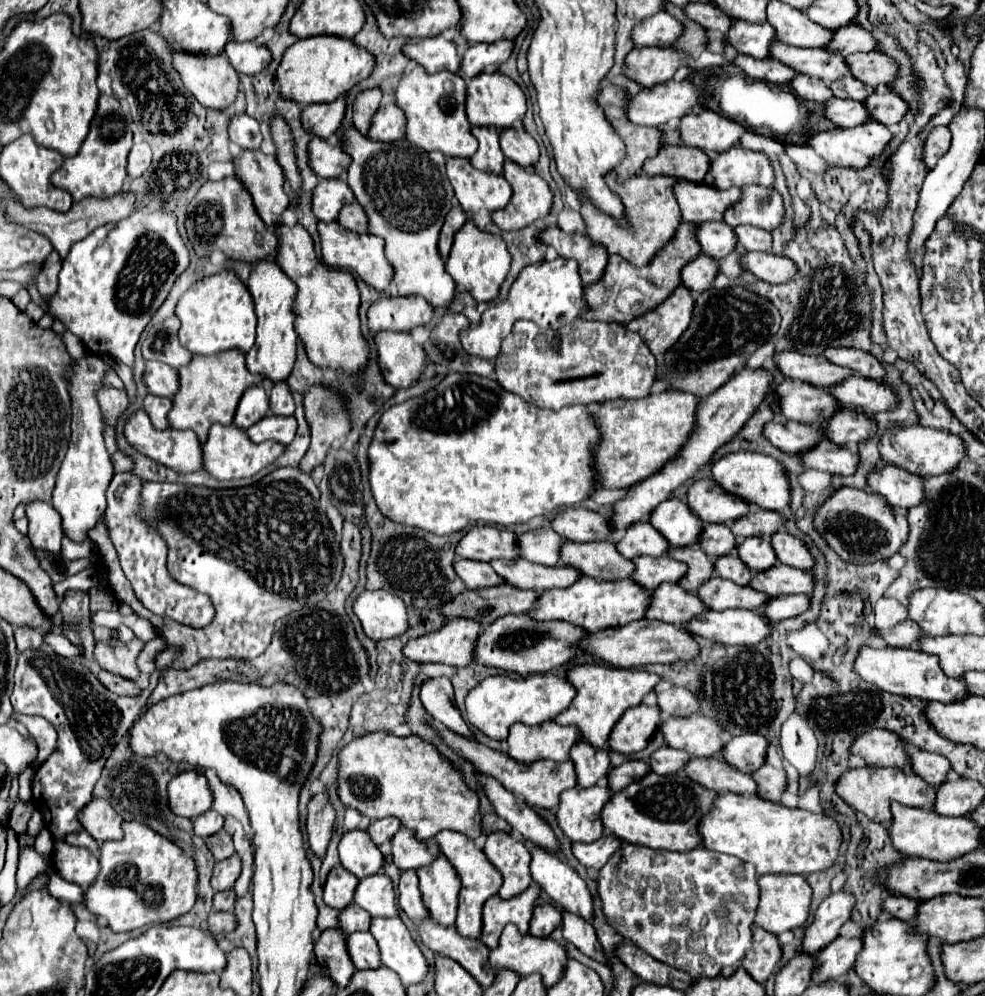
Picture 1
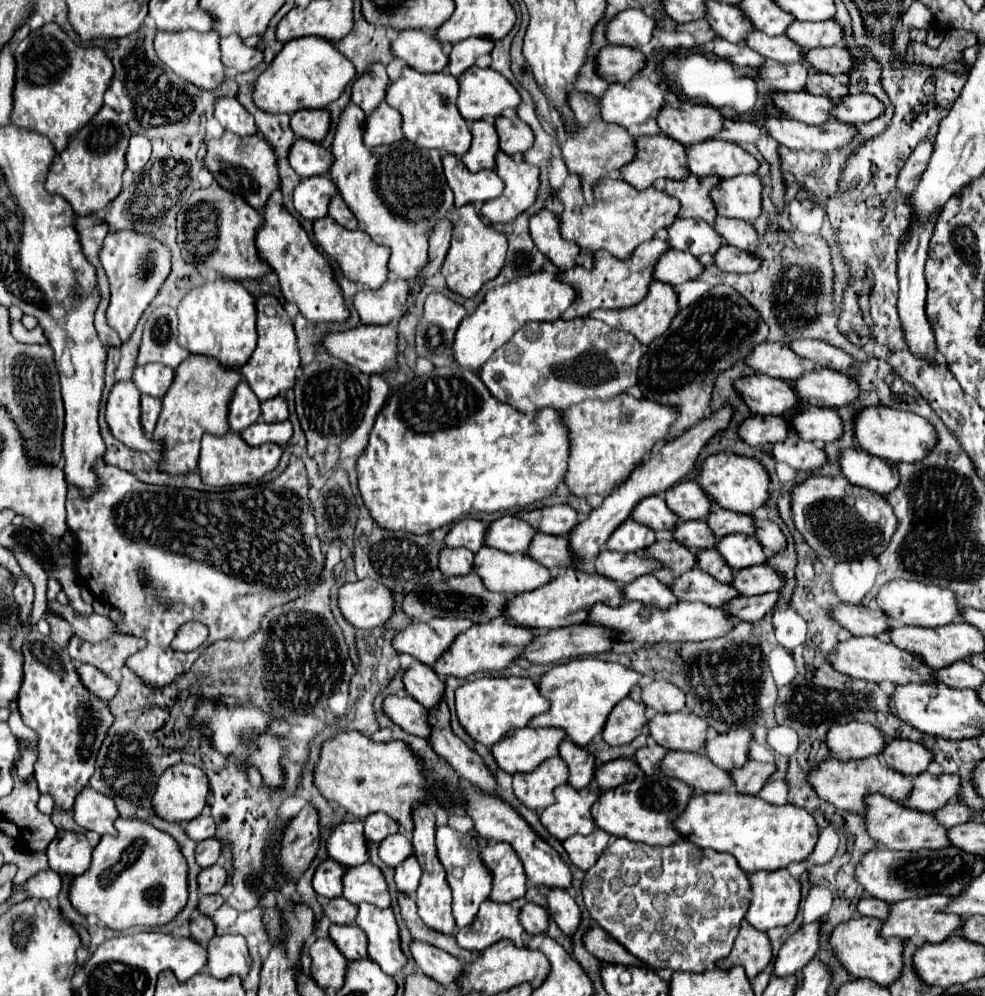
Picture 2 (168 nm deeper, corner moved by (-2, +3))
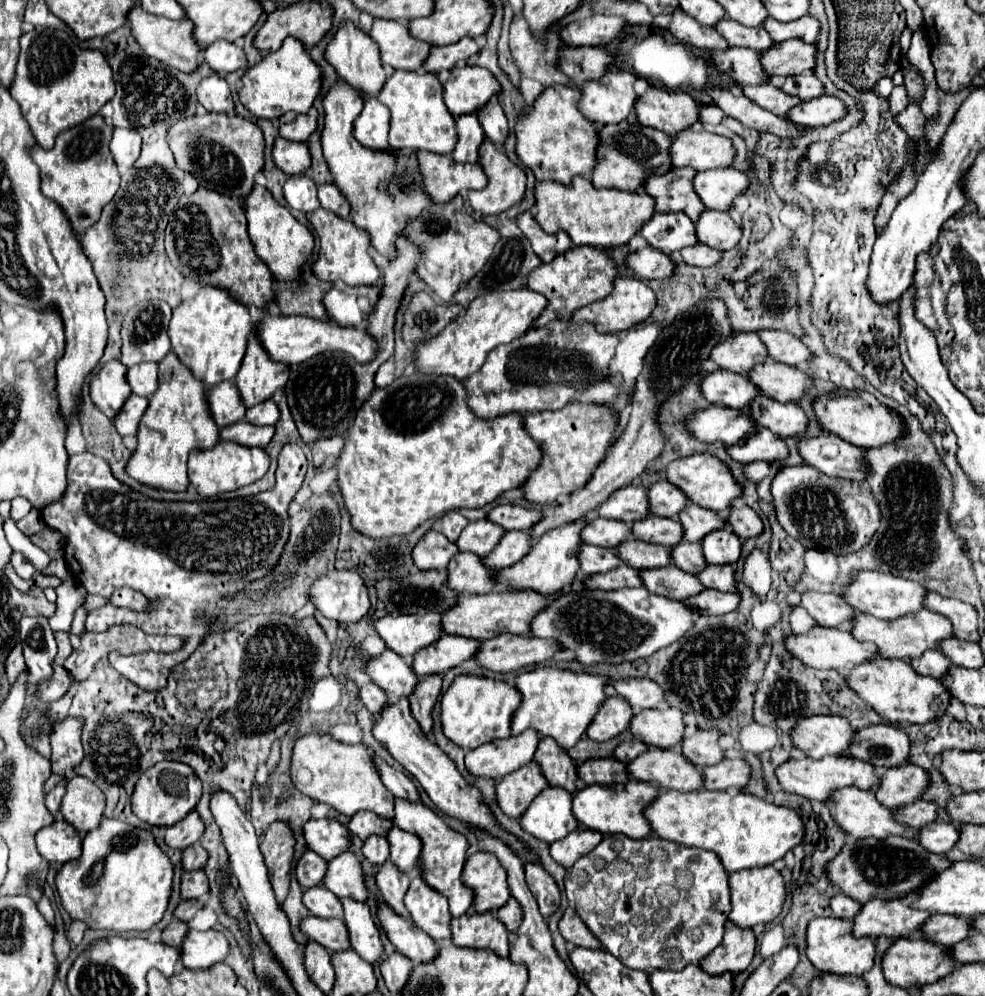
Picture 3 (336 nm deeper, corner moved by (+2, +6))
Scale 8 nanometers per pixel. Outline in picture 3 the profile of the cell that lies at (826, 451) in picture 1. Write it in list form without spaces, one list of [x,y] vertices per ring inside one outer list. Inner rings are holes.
[[[757,428],[753,436],[745,436],[741,444],[729,446],[729,456],[749,464],[755,460],[765,460],[765,462],[783,462],[789,456],[789,448],[783,438],[775,436],[767,428]]]

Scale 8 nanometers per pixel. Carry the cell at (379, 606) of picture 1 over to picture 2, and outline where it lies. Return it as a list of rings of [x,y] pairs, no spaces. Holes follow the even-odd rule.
[[[373,579],[341,585],[337,601],[341,615],[357,629],[379,627],[393,613],[391,591]]]

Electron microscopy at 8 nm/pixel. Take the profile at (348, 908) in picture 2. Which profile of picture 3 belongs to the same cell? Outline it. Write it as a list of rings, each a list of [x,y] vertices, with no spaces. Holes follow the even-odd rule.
[[[325,886],[309,888],[303,894],[303,904],[309,908],[313,916],[323,918],[341,918],[341,902],[333,892],[329,892]]]

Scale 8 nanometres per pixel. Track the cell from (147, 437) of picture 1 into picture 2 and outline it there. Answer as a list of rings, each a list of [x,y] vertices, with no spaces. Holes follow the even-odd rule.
[[[119,381],[107,395],[107,411],[105,421],[115,439],[145,453],[161,453],[161,443],[147,439],[141,431],[141,393],[133,385],[133,381]]]

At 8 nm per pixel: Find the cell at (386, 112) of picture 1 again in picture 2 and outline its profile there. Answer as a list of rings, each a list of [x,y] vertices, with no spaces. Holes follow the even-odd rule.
[[[385,101],[367,115],[365,119],[365,131],[363,131],[363,143],[367,147],[379,147],[379,145],[391,145],[399,141],[401,135],[401,113],[393,107],[389,107]]]

